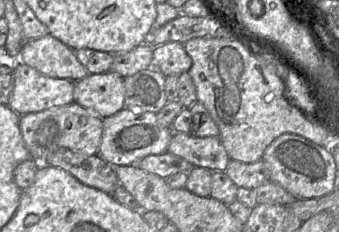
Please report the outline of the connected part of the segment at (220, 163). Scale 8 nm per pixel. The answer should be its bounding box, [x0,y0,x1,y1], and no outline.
[167,133,230,172]

